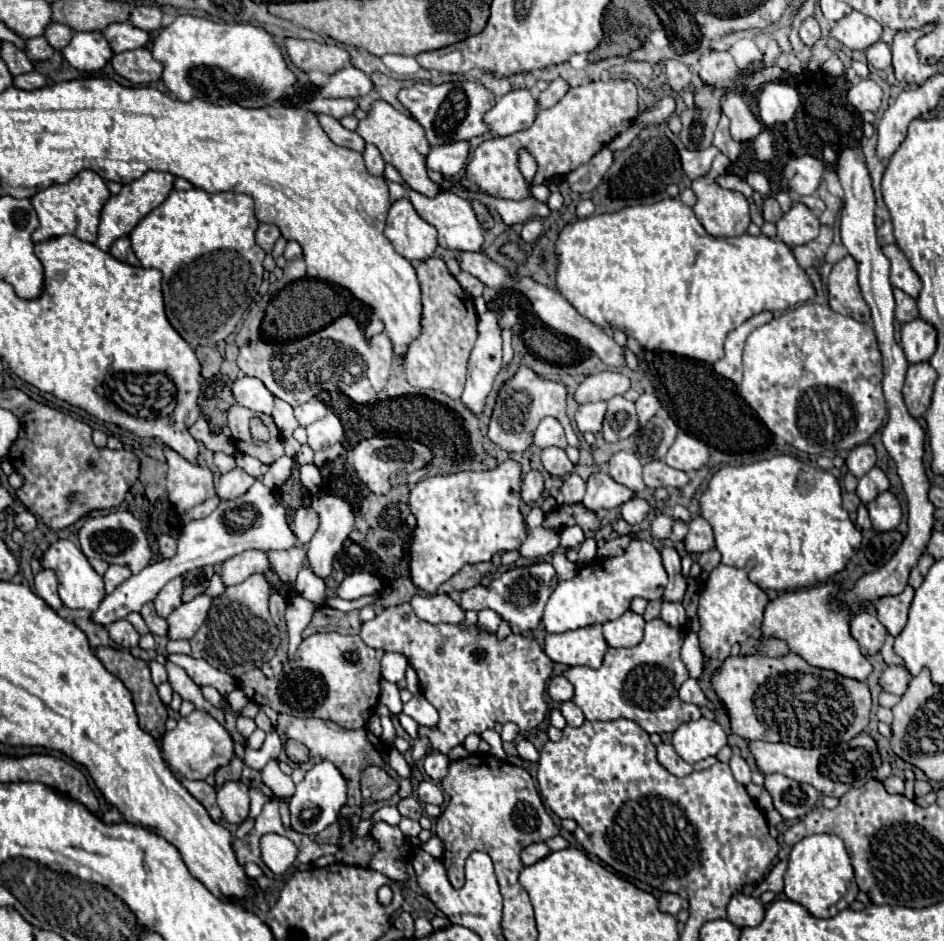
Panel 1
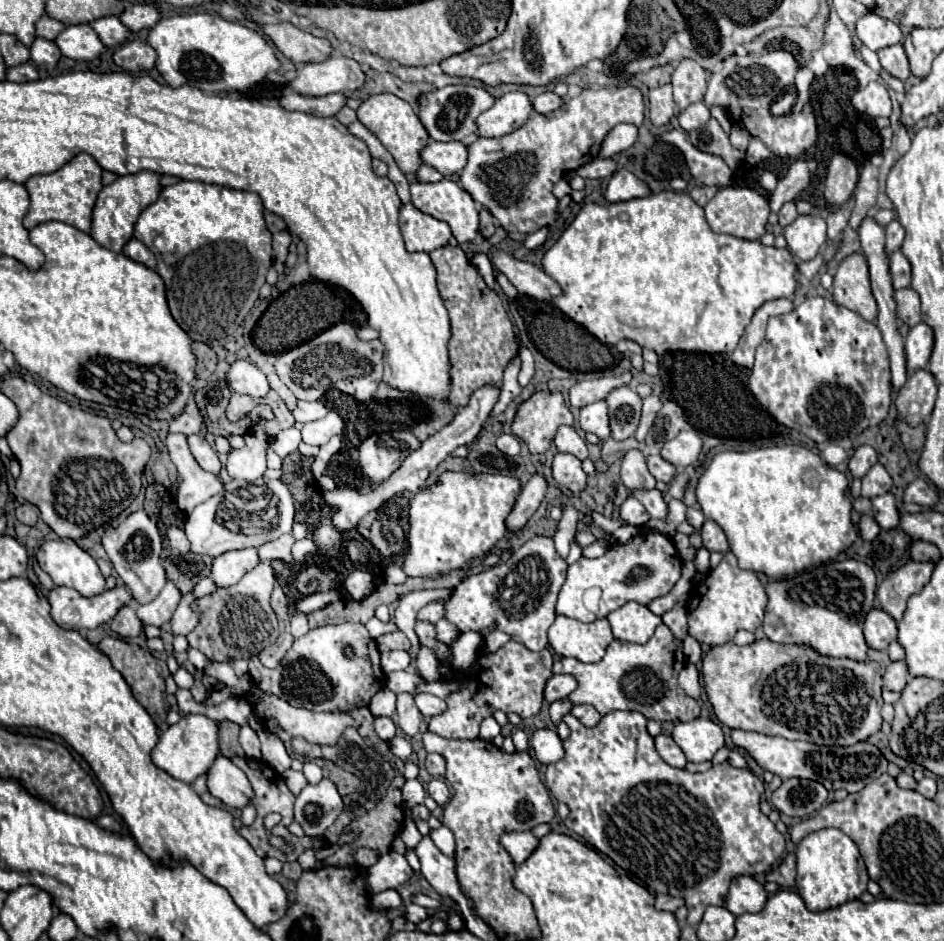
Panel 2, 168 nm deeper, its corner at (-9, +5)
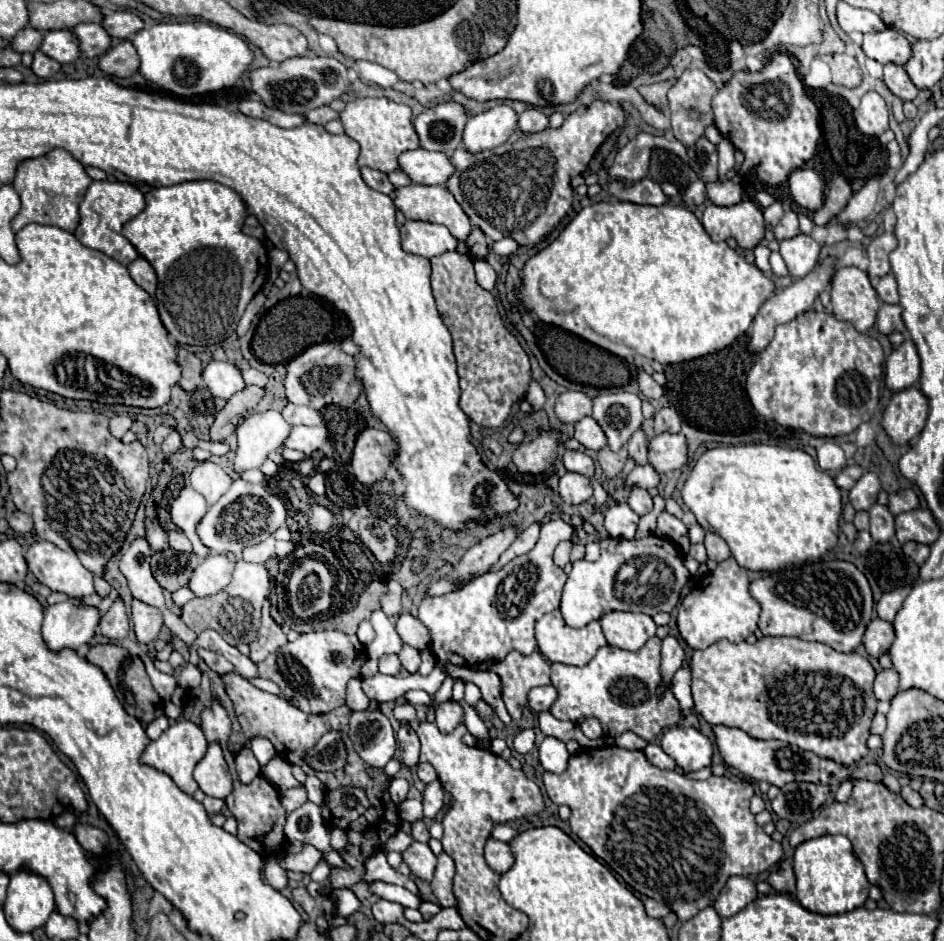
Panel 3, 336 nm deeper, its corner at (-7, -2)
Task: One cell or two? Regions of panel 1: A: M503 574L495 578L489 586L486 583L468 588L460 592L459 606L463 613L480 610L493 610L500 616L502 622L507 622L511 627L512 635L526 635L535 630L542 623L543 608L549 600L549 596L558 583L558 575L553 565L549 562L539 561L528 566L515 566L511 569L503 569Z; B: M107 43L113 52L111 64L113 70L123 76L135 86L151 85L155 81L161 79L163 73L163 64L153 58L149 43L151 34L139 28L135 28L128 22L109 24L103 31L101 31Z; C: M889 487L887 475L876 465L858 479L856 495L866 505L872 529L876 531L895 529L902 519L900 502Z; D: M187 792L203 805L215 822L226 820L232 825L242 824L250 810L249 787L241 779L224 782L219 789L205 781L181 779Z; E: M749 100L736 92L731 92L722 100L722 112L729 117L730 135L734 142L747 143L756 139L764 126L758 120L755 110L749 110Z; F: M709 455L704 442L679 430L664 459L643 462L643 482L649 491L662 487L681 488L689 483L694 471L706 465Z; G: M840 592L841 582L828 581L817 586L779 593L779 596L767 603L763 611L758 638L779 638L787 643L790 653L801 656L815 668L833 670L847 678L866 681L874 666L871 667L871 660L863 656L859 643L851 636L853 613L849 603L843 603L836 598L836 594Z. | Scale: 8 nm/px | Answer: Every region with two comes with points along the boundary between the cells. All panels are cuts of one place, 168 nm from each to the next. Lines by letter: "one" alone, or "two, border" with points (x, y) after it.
A: one
B: two, border (148, 46), (135, 47), (113, 54)
C: two, border (888, 489), (879, 493), (866, 505)
D: two, border (216, 789), (215, 803), (220, 810), (222, 819)
E: one
F: two, border (664, 459), (671, 467), (690, 474)
G: one

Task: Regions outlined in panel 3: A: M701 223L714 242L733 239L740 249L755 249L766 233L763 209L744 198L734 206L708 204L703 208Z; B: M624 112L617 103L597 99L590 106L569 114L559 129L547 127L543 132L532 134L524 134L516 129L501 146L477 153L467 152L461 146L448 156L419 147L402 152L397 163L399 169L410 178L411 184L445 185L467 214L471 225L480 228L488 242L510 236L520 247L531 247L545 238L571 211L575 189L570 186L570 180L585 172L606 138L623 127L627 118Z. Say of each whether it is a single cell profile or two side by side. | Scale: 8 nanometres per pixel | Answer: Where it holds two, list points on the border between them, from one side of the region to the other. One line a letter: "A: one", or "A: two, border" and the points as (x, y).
A: one
B: two, border (449, 156), (449, 161), (454, 169), (445, 180), (445, 184)

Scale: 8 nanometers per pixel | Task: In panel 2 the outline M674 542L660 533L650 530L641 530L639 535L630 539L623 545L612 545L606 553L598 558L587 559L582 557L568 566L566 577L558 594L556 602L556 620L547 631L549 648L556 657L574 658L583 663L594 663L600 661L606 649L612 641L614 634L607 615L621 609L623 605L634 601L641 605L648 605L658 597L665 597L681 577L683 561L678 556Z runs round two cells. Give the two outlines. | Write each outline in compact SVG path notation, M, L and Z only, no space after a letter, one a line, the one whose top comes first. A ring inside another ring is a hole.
M641 530L639 535L623 545L612 545L598 558L582 557L568 566L566 577L558 594L556 614L593 623L605 619L609 613L634 601L648 605L658 597L665 597L681 577L683 561L674 542L660 533Z
M557 615L547 631L549 648L556 657L574 658L583 663L600 661L614 634L608 619L582 623L565 615Z

